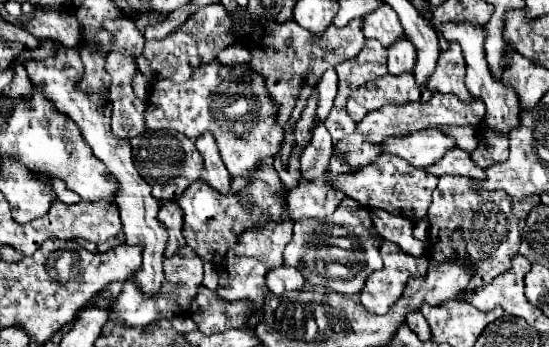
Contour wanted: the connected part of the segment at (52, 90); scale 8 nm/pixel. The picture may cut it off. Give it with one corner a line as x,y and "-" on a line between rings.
78,44
76,46
58,46
56,54
50,58
44,58
44,60
28,60
28,76
30,76
32,84
36,84
42,90
44,98
52,102
56,112
68,116
80,128
84,142
92,148
92,154
110,168
112,176
116,176
116,180
120,184
120,194
116,194
116,204
120,208
122,230
126,234
128,244
144,246
142,270
134,274
134,280
136,280
136,284
140,284
140,288
146,296
156,296
156,290
160,290
162,278
164,278
162,262
164,262
164,248
166,248
168,234
164,232
164,226
156,218
158,210
160,210
160,202
156,198
152,198
148,184
136,172
136,168
132,164
130,142
126,138
114,136
110,130
112,102
110,102
108,94
88,94
88,92
76,90
78,82
84,76
84,64
80,60

